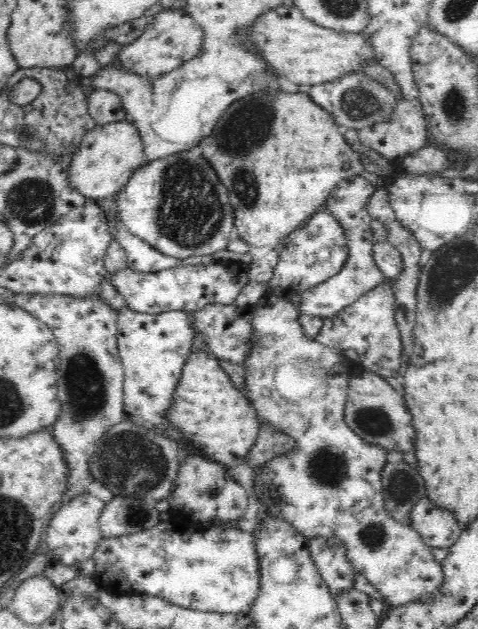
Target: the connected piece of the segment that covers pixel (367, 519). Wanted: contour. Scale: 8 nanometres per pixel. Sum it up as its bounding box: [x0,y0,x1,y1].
[242,294,445,607]

